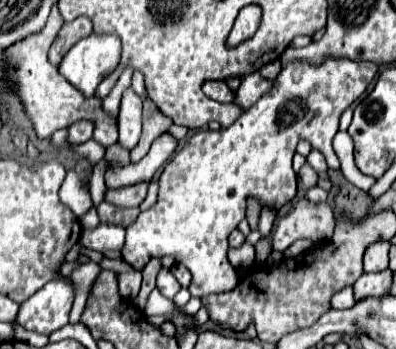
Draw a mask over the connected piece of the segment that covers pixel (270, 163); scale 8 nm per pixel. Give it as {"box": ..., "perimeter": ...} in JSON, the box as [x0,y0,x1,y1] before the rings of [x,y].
{"box":[121,57,379,297],"perimeter":[[[325,57],[319,65],[305,63],[299,83],[293,81],[295,67],[299,67],[297,61],[287,63],[273,87],[231,127],[199,131],[173,155],[161,173],[157,203],[127,227],[121,255],[133,269],[143,271],[155,255],[175,255],[191,271],[189,293],[193,297],[231,291],[237,285],[237,273],[227,261],[227,237],[245,219],[247,197],[257,197],[269,209],[281,209],[297,195],[291,159],[299,139],[307,139],[319,149],[329,169],[339,169],[331,147],[339,117],[367,89],[379,65]]]}

